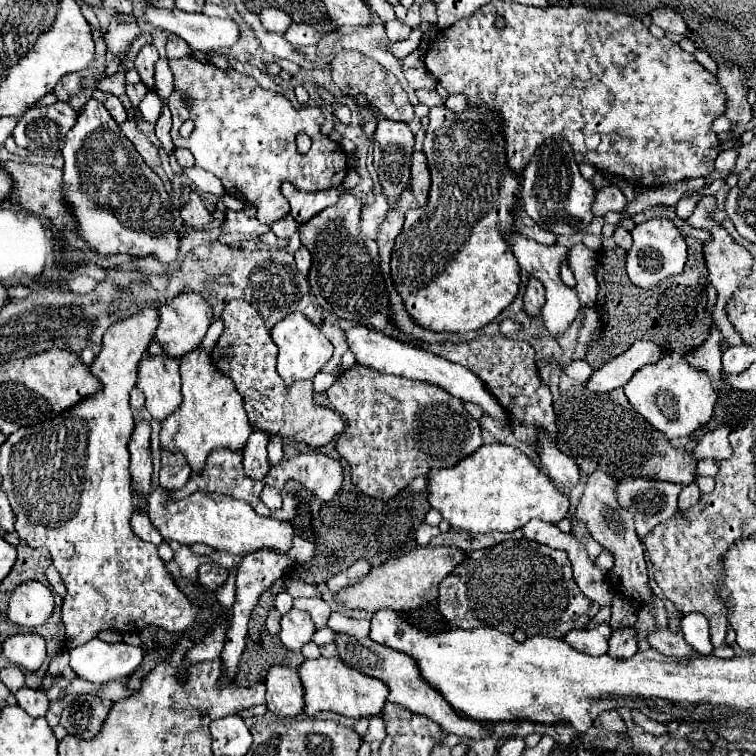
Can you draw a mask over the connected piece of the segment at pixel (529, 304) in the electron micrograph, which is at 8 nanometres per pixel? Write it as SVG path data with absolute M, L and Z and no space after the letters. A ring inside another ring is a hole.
M529 278L527 292L523 296L523 310L525 310L525 314L529 318L539 316L543 304L545 304L545 288L535 278Z

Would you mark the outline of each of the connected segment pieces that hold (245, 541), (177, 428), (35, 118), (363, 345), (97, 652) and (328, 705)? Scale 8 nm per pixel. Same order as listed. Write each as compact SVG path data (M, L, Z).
M157 488L149 496L149 520L167 542L175 540L179 544L207 544L215 550L225 550L235 556L245 556L255 550L273 550L277 554L287 554L291 548L295 536L293 524L259 516L243 500L207 492L195 492L183 500L169 500L167 494L167 490Z
M195 348L179 358L179 372L183 380L183 402L175 414L169 414L163 420L161 428L161 446L167 450L179 450L185 454L193 472L201 472L211 450L225 446L231 450L243 448L251 434L251 424L247 420L243 398L237 394L231 378L223 376L211 362L211 352Z
M55 102L51 106L35 104L19 118L13 140L37 156L53 156L61 152L63 138L75 120L77 112L67 102Z
M355 326L355 328L349 328L345 332L345 342L349 346L349 350L355 354L357 362L359 364L365 364L365 366L371 366L373 370L379 370L383 374L393 374L393 376L401 376L401 378L409 378L409 380L421 380L421 382L431 382L435 386L441 386L443 390L447 390L449 394L465 400L465 402L475 402L479 404L487 416L493 416L493 418L499 418L499 420L507 420L503 408L499 406L497 398L485 388L485 384L467 368L463 368L461 364L453 364L449 362L447 358L443 356L437 356L437 354L431 354L423 348L417 348L417 346L407 346L405 342L399 342L383 332L377 332L377 330L369 330L365 326Z
M99 638L73 648L69 666L77 674L93 684L105 684L123 676L131 676L143 662L143 650L129 644L107 644Z
M315 658L305 660L299 668L299 676L305 688L305 714L313 716L323 710L337 712L347 718L369 718L383 710L387 702L387 686L371 676L365 676L339 658Z

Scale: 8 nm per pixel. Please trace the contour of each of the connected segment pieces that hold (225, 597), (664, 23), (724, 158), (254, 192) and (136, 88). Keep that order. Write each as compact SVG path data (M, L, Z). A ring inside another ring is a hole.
M237 568L233 570L233 572L229 572L229 578L225 580L225 584L221 586L221 588L217 588L217 600L219 600L219 604L225 608L225 610L229 610L231 606L233 606L233 600L235 600L235 574L237 574Z
M669 8L651 12L651 20L653 20L653 24L657 24L659 28L663 28L669 34L685 36L685 32L687 32L687 26L685 26L683 18L675 10L669 10Z
M735 146L731 149L722 151L715 161L715 168L718 168L718 171L729 172L735 165L737 155L739 153L740 147Z
M193 56L169 60L169 66L175 78L175 92L167 102L173 116L171 138L175 148L187 148L195 156L195 166L215 174L227 194L259 208L259 222L271 224L289 212L289 202L281 194L285 180L303 192L317 192L343 182L347 156L337 142L319 132L325 120L319 108L303 106L295 110L283 94L263 90L255 78L235 70L221 70L209 62L203 64ZM181 94L191 98L189 108L181 102ZM185 118L195 122L195 130L183 140L179 126ZM299 132L309 134L313 140L307 154L297 152L295 138Z
M137 82L137 84L127 84L127 96L129 96L129 100L131 100L131 104L137 108L139 106L139 102L143 100L143 96L147 94L149 90L147 90L147 86L143 84L143 82Z

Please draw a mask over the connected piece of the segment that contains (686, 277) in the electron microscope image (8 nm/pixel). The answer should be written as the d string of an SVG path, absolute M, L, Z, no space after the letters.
M687 236L685 242L689 248L689 258L683 274L677 274L675 278L665 278L663 282L659 282L659 288L655 286L655 290L639 290L639 286L629 282L625 272L625 252L619 246L611 250L603 248L599 252L595 268L599 294L595 308L603 318L605 340L613 342L613 348L607 352L607 360L623 354L637 340L651 340L661 346L661 350L679 354L697 350L707 340L711 320L705 314L707 266L703 260L703 244L693 236Z

